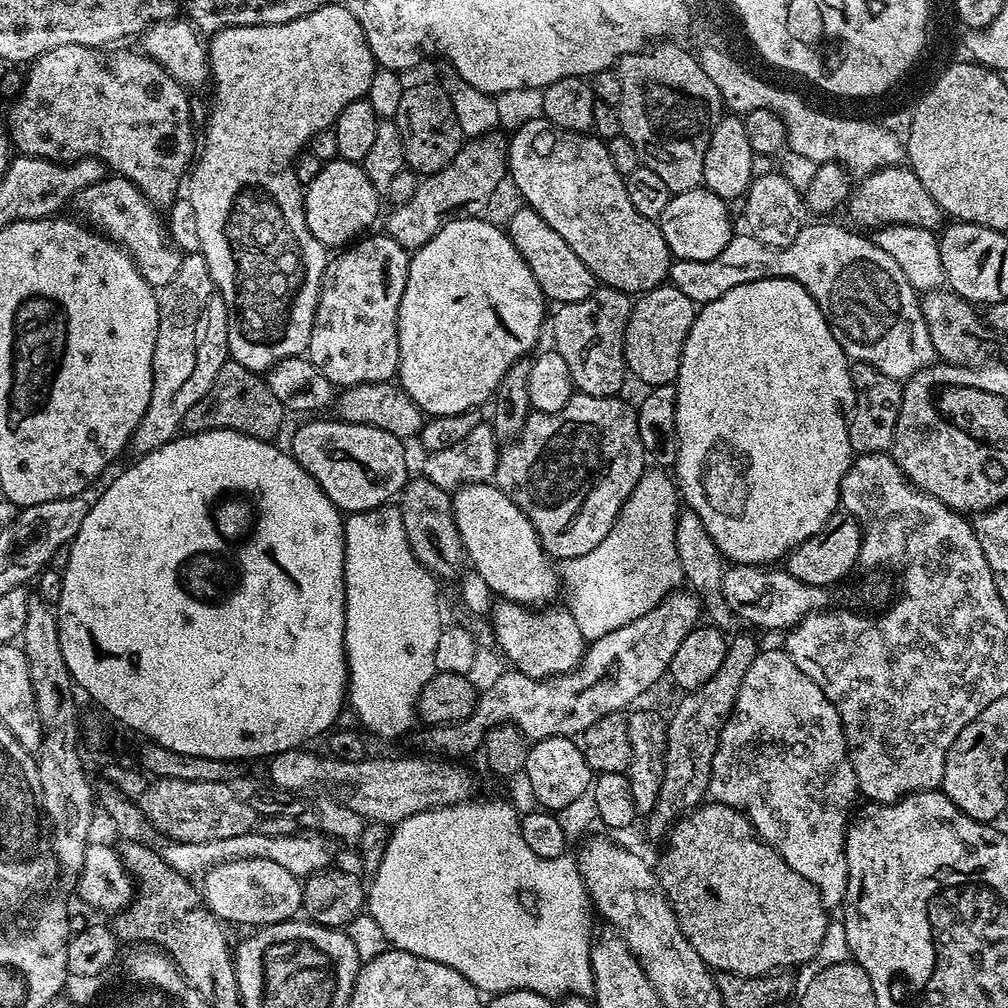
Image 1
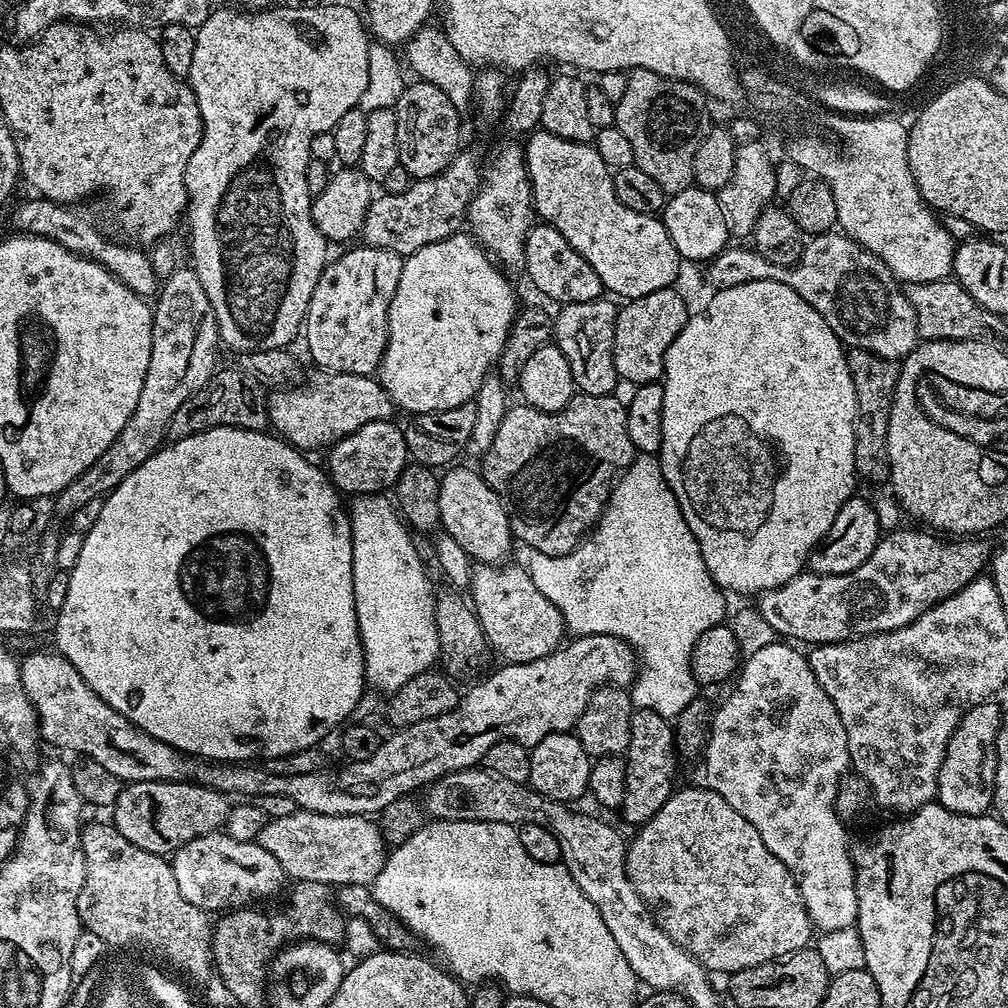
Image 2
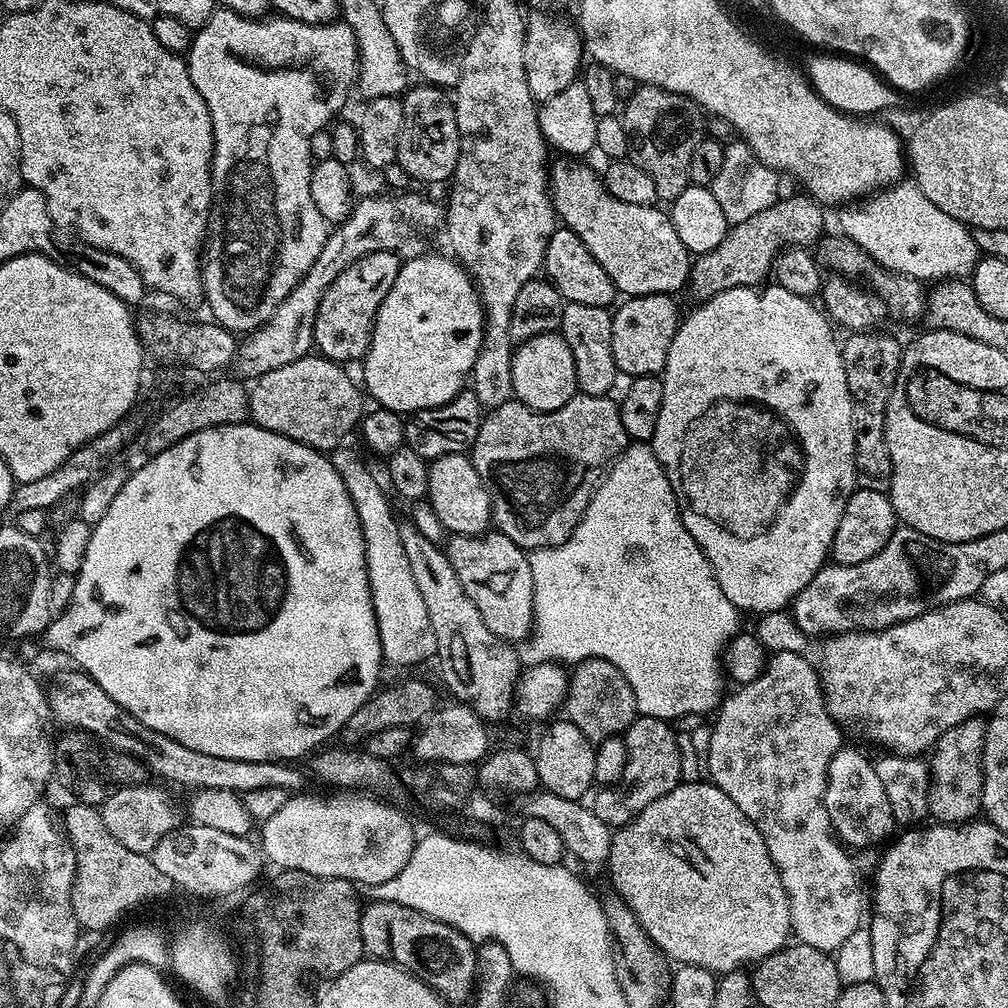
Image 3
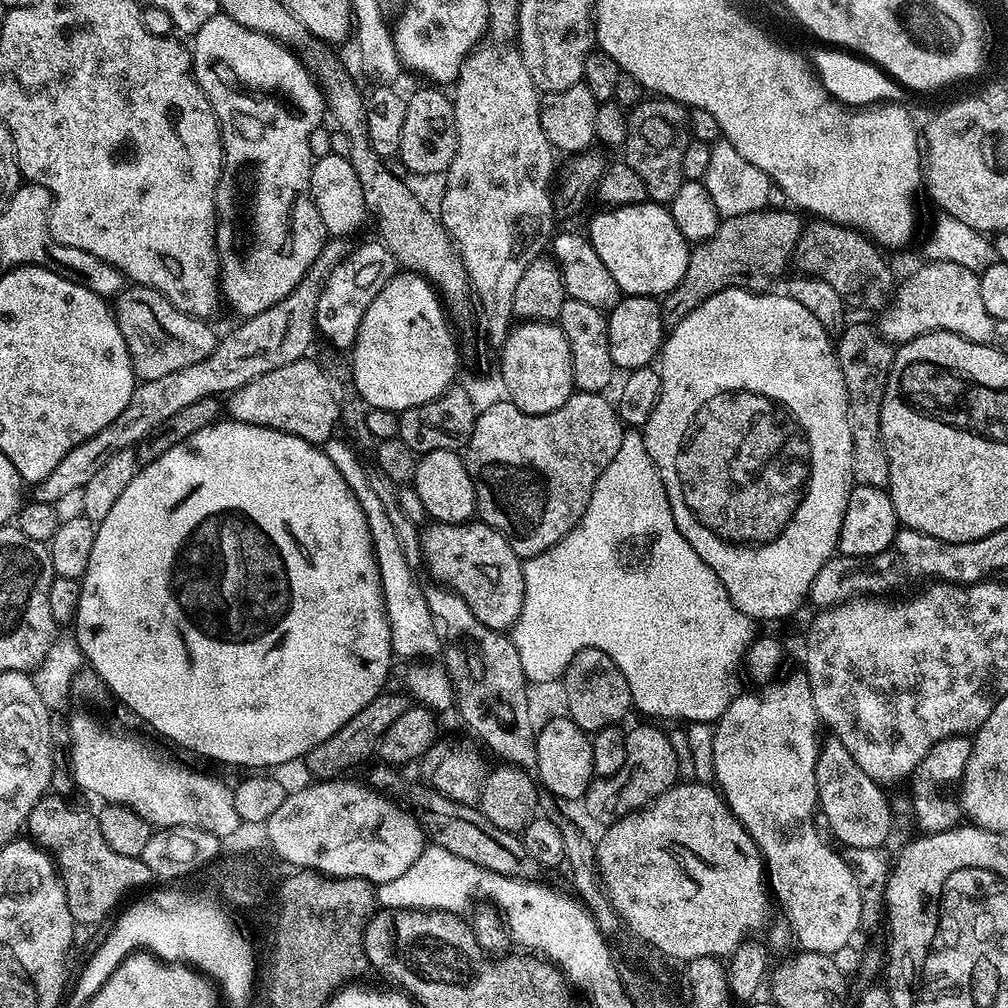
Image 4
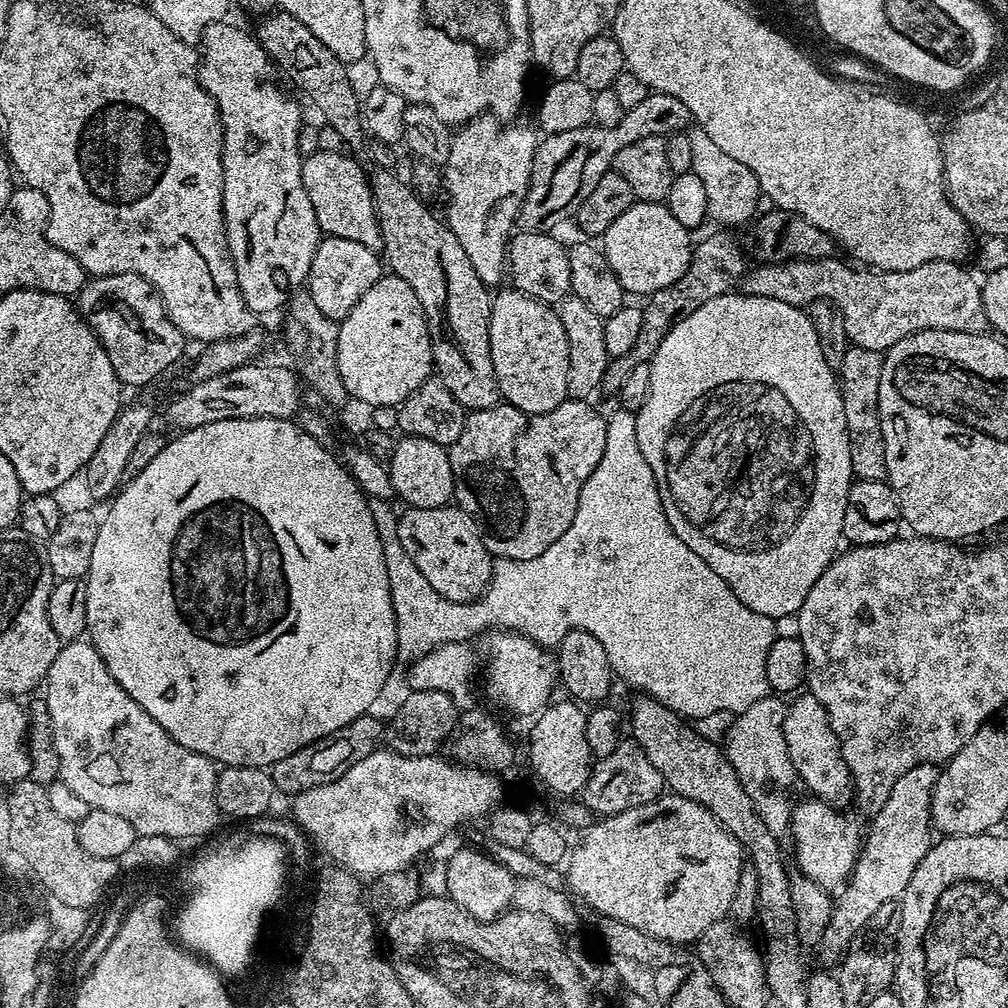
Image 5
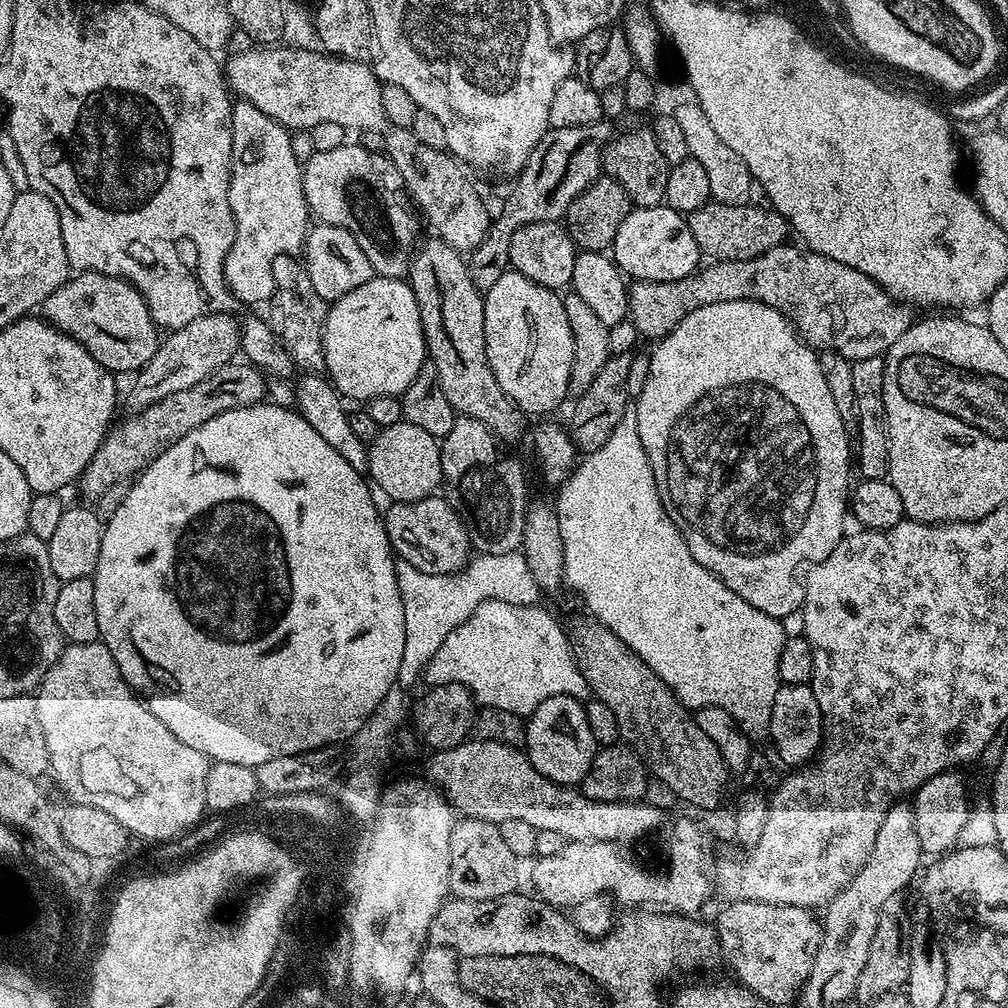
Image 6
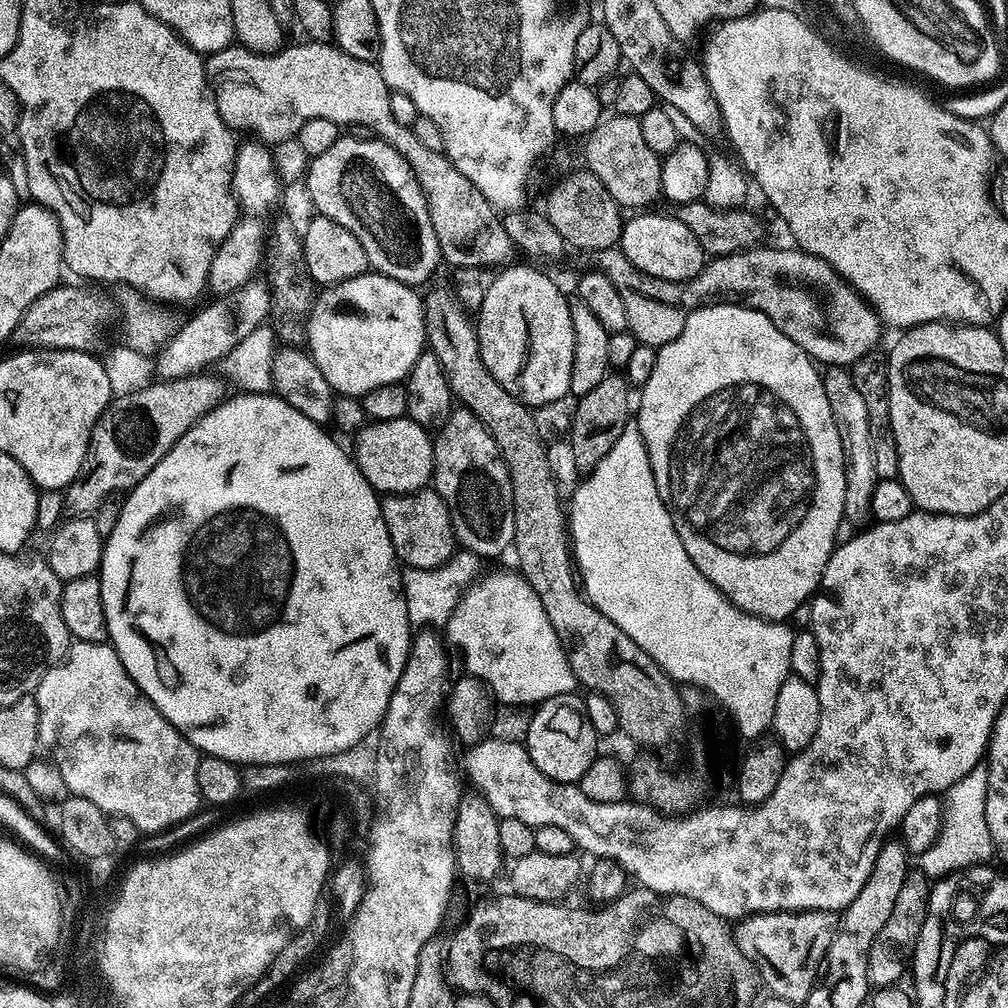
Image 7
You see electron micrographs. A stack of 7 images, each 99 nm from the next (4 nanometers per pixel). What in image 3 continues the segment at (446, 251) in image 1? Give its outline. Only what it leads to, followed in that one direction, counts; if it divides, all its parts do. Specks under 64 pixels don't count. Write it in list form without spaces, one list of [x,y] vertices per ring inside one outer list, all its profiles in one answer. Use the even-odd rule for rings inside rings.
[[[445,256],[405,259],[398,270],[398,278],[394,278],[394,286],[390,286],[390,294],[386,294],[382,306],[378,306],[370,346],[362,361],[362,384],[367,395],[371,399],[373,396],[381,408],[411,414],[423,408],[442,406],[462,391],[472,375],[474,358],[478,358],[484,337],[484,307],[480,305],[480,293],[467,268]]]

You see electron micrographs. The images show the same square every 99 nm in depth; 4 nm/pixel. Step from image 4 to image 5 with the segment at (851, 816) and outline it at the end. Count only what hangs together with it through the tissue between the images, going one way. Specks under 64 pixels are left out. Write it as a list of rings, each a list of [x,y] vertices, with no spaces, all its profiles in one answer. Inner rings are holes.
[[[811,693],[801,694],[803,695],[797,695],[794,698],[797,699],[785,707],[783,718],[783,737],[786,738],[787,753],[795,768],[797,779],[812,791],[809,793],[831,804],[850,800],[854,790],[852,775],[842,758],[841,743],[830,726],[825,708]]]

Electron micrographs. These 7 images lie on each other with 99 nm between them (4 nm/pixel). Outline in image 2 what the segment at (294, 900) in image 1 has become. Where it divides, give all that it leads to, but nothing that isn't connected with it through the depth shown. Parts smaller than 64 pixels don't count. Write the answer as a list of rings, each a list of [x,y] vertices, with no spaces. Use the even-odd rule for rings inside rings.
[[[225,831],[200,835],[170,858],[178,888],[186,900],[207,912],[249,907],[276,893],[286,877],[281,864],[257,841],[238,842]]]

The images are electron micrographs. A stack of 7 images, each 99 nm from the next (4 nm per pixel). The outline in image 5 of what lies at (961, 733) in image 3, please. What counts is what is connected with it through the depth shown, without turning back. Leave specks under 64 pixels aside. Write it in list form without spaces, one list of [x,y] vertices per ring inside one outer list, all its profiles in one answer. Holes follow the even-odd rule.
[[[919,764],[914,766],[914,770],[906,770],[906,774],[902,774],[902,778],[894,782],[890,798],[886,798],[886,802],[882,802],[882,806],[871,817],[872,825],[866,828],[866,835],[860,846],[860,856],[856,859],[856,865],[852,867],[851,876],[839,889],[840,897],[838,895],[835,897],[832,913],[826,922],[826,930],[820,936],[818,951],[822,959],[839,961],[851,947],[852,941],[861,935],[871,915],[884,904],[903,896],[910,878],[914,878],[918,862],[926,858],[934,843],[932,795],[939,777],[940,768],[935,764]]]

